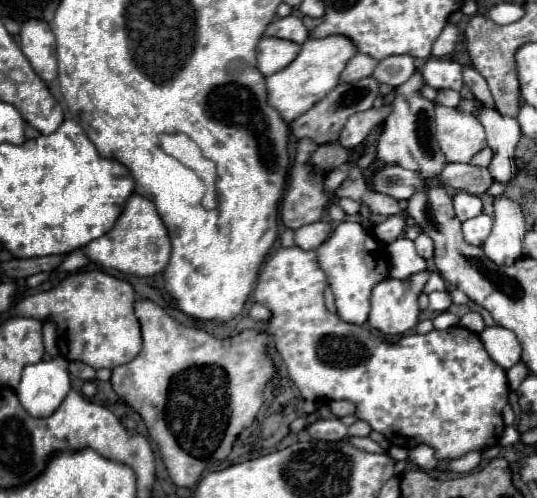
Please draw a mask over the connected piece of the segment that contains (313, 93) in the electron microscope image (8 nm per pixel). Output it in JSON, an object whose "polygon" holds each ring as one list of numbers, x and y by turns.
{"polygon":[[330,34,324,38,308,38,302,44,300,54,290,66,266,78,270,106,276,108,286,122,296,120,302,112,308,112,318,100,322,100,322,96,326,96,338,86,340,72,346,68,348,60,356,52,358,52,356,44,348,36,342,36,342,34]]}

